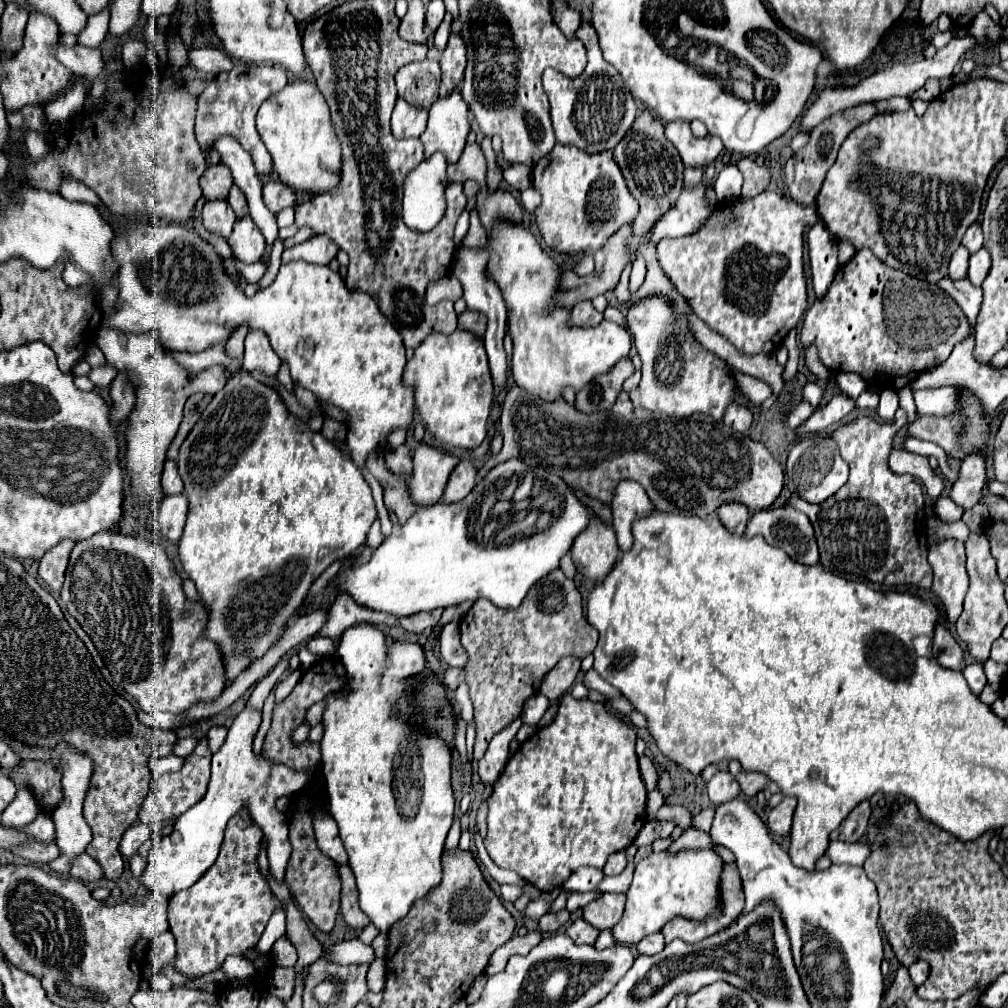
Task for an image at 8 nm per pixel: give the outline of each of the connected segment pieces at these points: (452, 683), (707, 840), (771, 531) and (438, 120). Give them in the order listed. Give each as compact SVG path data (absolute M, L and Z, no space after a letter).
M450 667L444 671L444 681L452 691L458 688L461 671L462 669L457 667Z
M688 828L680 838L676 838L670 848L666 850L670 856L676 856L682 850L712 850L712 838L708 836L708 832L702 832L698 828Z
M784 506L784 508L776 508L776 510L762 510L762 512L756 512L754 516L750 516L748 520L748 526L746 526L746 532L744 532L746 538L752 538L752 536L762 536L770 546L776 546L780 550L784 550L792 560L800 562L800 564L818 564L820 562L820 552L818 552L818 546L816 546L816 538L814 538L814 530L812 530L812 524L808 520L806 514L790 508L790 506Z
M458 88L446 98L440 98L432 104L428 126L420 136L424 144L424 154L432 156L434 152L444 152L448 162L456 162L462 156L466 136L470 132L468 124L468 106Z

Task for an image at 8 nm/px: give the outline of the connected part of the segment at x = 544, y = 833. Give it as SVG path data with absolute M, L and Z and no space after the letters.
M566 692L560 698L558 712L556 712L556 718L552 720L552 724L536 730L532 734L532 738L528 738L526 742L520 744L520 748L508 760L502 776L496 780L492 796L488 798L488 832L486 832L486 838L484 838L484 846L486 846L488 854L490 854L490 858L494 860L494 864L504 868L504 870L514 870L520 878L524 878L528 884L536 886L540 892L552 892L554 888L562 886L568 880L568 876L572 872L576 872L580 866L602 868L606 858L612 852L626 850L634 842L638 830L646 822L646 788L644 788L644 782L640 778L638 756L636 756L636 750L634 750L634 744L636 744L634 726L630 726L624 720L620 720L604 702L592 702L588 698L578 700L570 692Z

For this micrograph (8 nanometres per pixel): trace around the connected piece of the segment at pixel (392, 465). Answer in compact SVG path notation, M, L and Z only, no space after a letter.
M404 444L400 448L392 448L388 454L386 454L386 464L388 464L388 470L392 474L398 474L398 476L408 476L412 472L412 458L410 458L410 448Z

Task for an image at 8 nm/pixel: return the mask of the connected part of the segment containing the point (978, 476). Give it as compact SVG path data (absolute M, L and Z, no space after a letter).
M974 450L962 460L960 476L950 490L950 498L968 510L980 502L984 482L986 482L984 456L980 450Z

